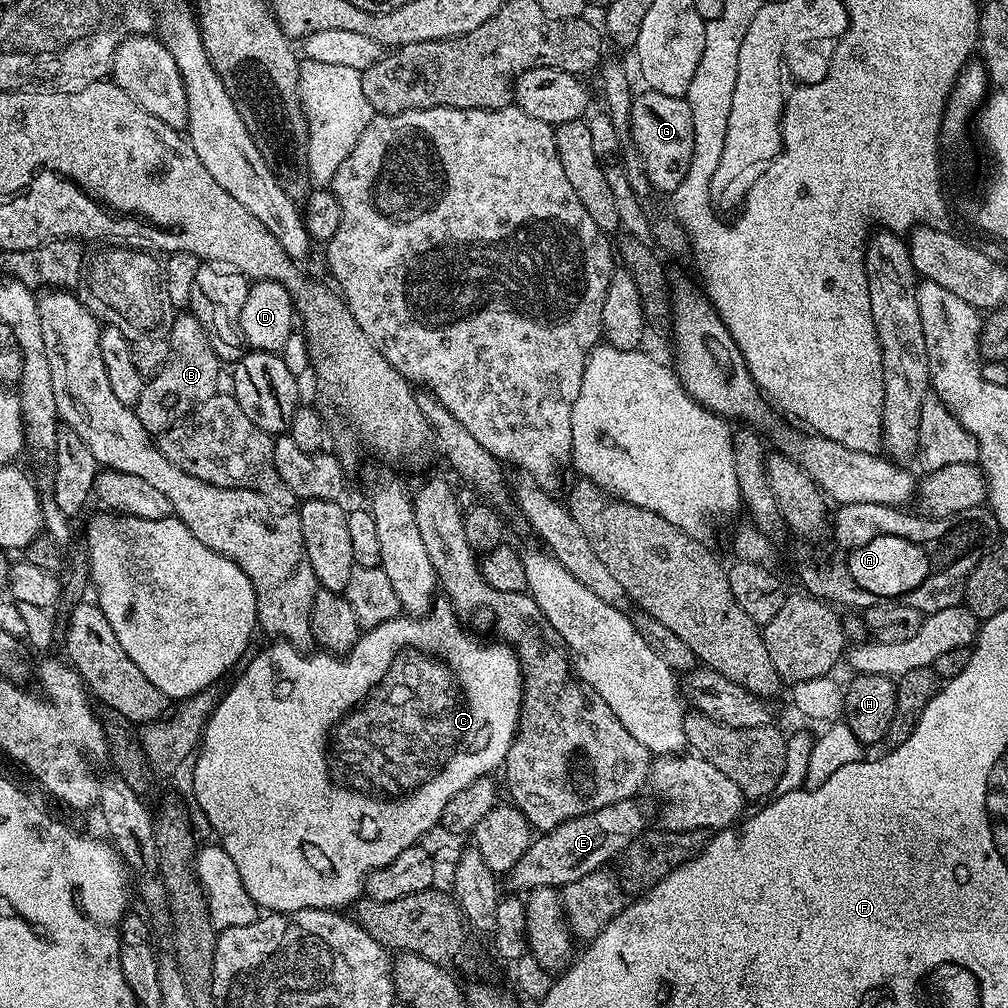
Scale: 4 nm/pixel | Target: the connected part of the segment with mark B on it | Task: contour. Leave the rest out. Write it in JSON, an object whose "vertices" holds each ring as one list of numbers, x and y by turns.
{"vertices":[[191,314,177,315,166,343,172,347,172,357,156,377,149,379,142,390,142,398,134,405,138,422,149,434,170,430,177,422,187,418,194,402,209,400,217,395,220,384,222,361,216,357,210,346,204,327]]}

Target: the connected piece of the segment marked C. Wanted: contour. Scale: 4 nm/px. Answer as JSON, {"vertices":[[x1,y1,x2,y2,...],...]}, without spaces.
{"vertices":[[440,598,425,615,401,614,382,626,367,629,360,641,343,655,316,650,313,656,304,656,308,654,293,644,272,642,252,661,247,661,248,669,233,682,229,692,227,689,221,695,220,705,212,712,204,728,196,752,192,796,204,811,209,826,216,831,215,839,220,847,230,854,238,870,238,878,242,878,242,886,246,886,246,894,250,894,257,909,268,914,291,914,308,908,344,910,347,904,348,907,355,905,361,899,369,874,394,862,402,850,419,845,423,841,420,839,440,824,442,810,446,810,446,802,450,802,454,794,466,790,470,782,495,773,495,768,497,771,503,765,512,738,520,726,524,679,512,648,503,642,484,645,480,640,483,639,479,635,466,630,461,624,447,599]]}

